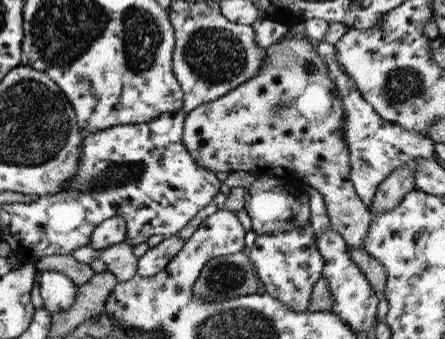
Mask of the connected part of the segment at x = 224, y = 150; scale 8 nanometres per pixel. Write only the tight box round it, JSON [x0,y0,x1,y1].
[181,35,371,249]

